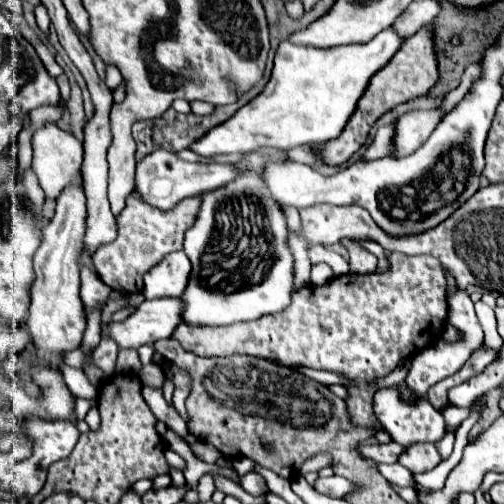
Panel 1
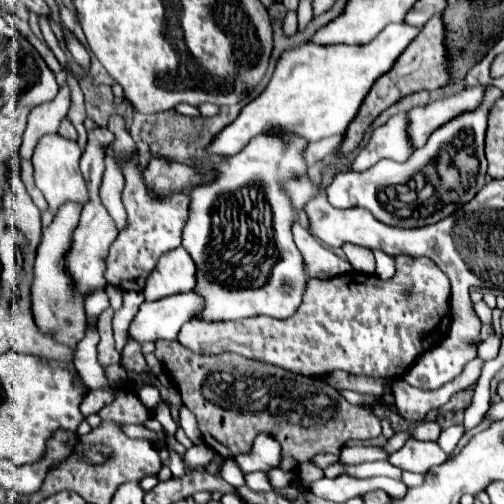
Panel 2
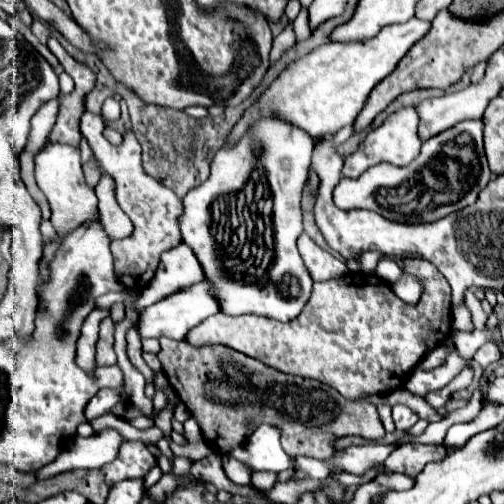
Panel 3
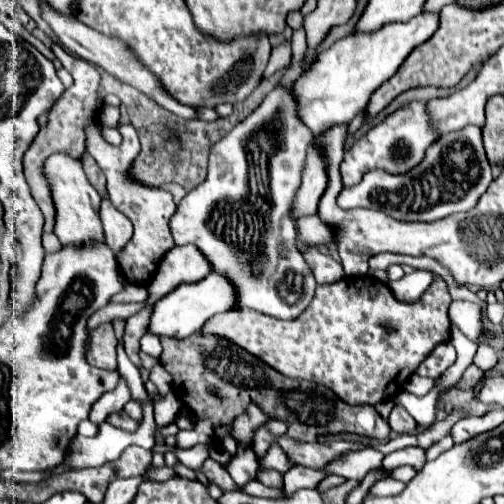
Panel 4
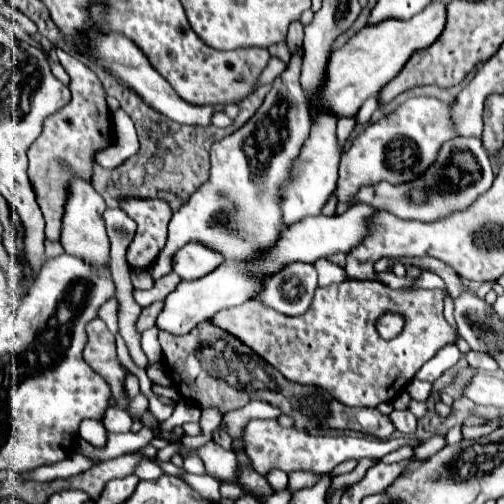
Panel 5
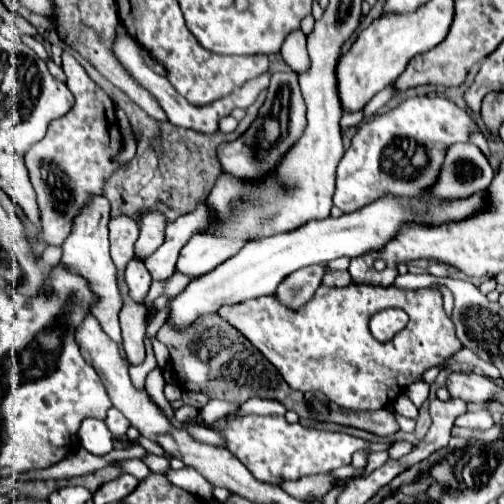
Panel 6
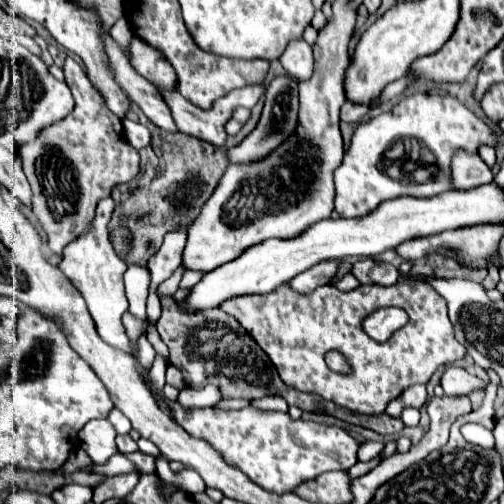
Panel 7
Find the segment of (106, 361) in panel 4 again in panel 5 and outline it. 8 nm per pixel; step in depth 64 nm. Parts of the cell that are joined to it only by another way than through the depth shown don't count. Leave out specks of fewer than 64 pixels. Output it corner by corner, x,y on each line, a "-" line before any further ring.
98,318
88,322
86,332
88,332
88,344
84,348
84,360
96,372
100,372
104,376
104,380
108,380
108,384
112,384
112,396
118,400
120,408
126,408
128,400
122,390
122,380
126,374
118,362
114,334

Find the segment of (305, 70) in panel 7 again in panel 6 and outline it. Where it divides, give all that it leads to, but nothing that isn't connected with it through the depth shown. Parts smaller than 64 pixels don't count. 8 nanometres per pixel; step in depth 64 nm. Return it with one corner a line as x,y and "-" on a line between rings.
296,28
282,44
282,56
290,64
294,72
304,72
308,68
308,52
306,52
306,36
300,28

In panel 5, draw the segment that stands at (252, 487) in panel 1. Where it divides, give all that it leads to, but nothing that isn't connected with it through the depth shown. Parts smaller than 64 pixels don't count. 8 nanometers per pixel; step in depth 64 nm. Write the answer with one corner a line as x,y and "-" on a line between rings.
270,470
266,476
266,482
274,488
274,490
284,490
286,488
286,484
288,484
288,478
286,478
286,472
282,472
282,470

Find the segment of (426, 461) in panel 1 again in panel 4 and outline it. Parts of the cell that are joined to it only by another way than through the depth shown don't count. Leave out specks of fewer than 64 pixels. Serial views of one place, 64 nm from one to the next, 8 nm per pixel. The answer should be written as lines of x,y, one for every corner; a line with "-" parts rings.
402,448
402,450
390,452
388,456
384,456
384,462
382,462
386,470
394,470
400,466
412,466
416,472
424,464
426,464
426,450
422,448

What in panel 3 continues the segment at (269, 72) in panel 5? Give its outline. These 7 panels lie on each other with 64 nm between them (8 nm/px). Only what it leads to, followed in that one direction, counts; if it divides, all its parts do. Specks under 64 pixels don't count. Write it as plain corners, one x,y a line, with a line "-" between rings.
288,22
288,26
274,38
274,48
270,52
270,62
276,62
280,58
280,54
284,50
288,50
292,44
296,42
296,36
294,36
294,28
292,28
292,22

